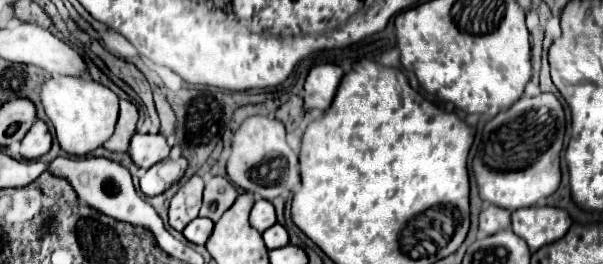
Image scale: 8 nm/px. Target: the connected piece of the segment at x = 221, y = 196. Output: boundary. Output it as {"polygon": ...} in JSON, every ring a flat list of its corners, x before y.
{"polygon":[[210,177,204,187,204,201,200,209,200,217,208,217,218,221,222,213,236,201,236,187,226,177]]}

